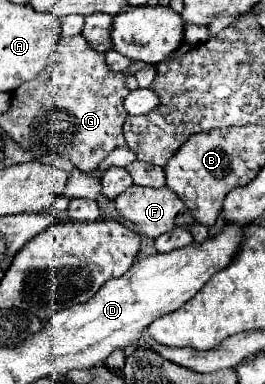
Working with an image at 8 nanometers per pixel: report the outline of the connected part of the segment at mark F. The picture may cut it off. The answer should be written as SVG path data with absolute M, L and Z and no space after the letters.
M131 185L127 191L123 191L117 199L115 199L117 211L121 217L125 217L127 221L131 221L137 229L141 229L147 237L159 237L167 231L171 231L173 227L185 227L191 230L191 234L195 243L203 243L209 237L209 228L203 226L189 213L189 209L185 207L185 203L181 203L181 199L169 191L169 187L161 187L161 189L151 189L151 187L139 187L139 185Z

